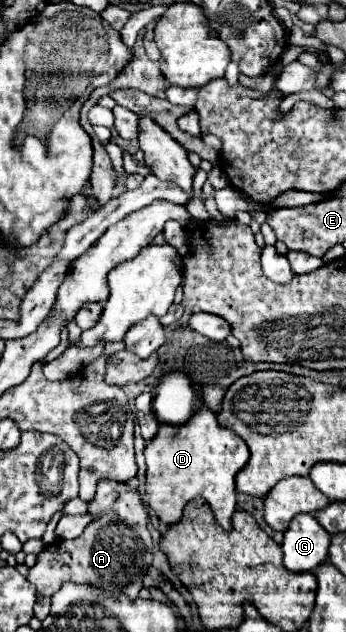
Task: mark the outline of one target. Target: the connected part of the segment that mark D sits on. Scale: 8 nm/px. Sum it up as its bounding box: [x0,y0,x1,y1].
[144,405,250,531]

